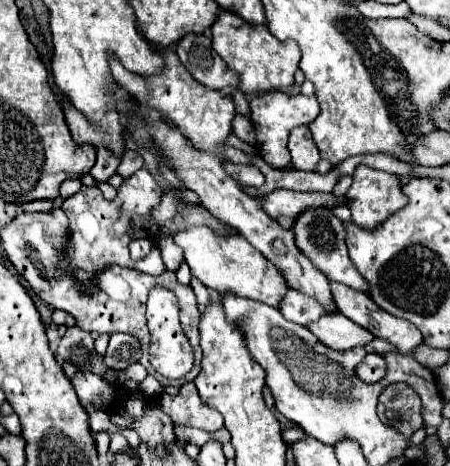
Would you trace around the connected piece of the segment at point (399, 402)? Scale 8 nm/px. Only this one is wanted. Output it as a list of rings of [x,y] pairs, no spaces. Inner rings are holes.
[[[392,383],[382,391],[380,401],[378,401],[378,417],[384,421],[384,415],[390,409],[400,413],[402,419],[396,419],[392,423],[398,425],[402,433],[412,435],[418,427],[422,427],[420,397],[406,383]],[[412,425],[418,425],[418,427],[412,427]]]

